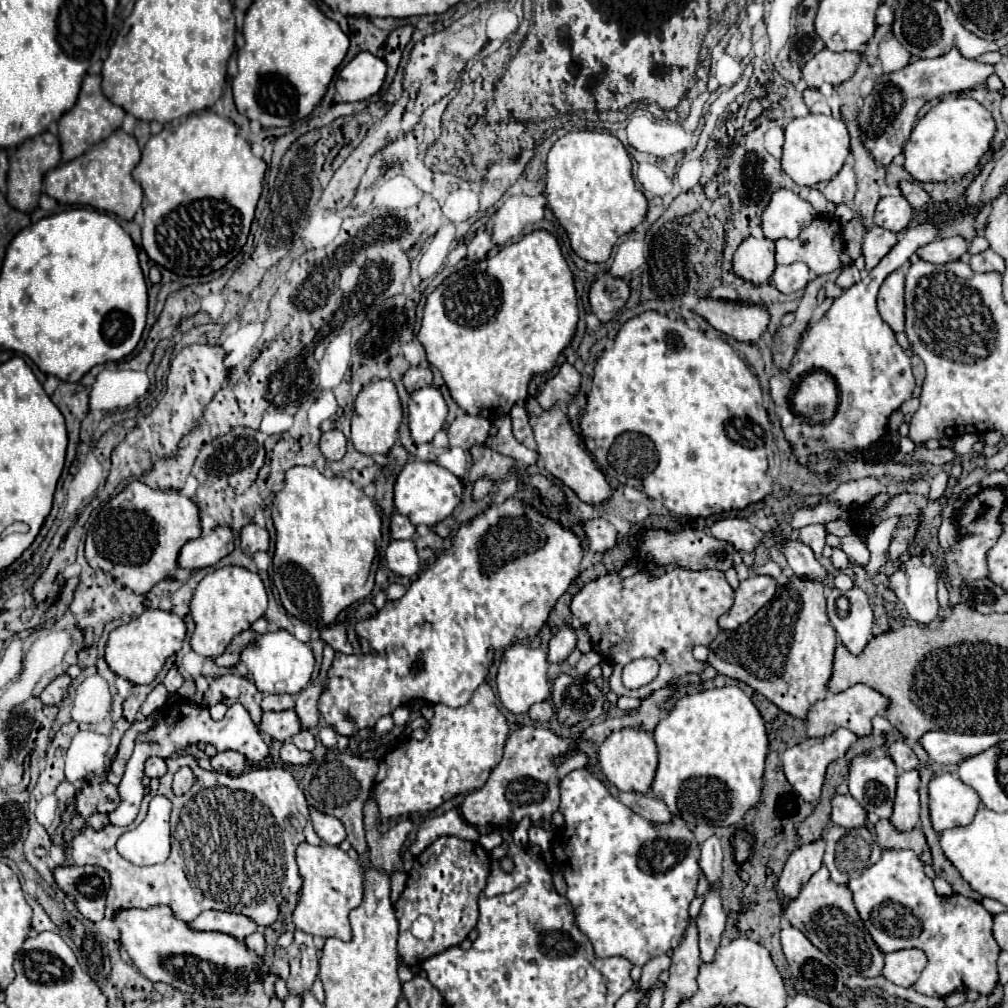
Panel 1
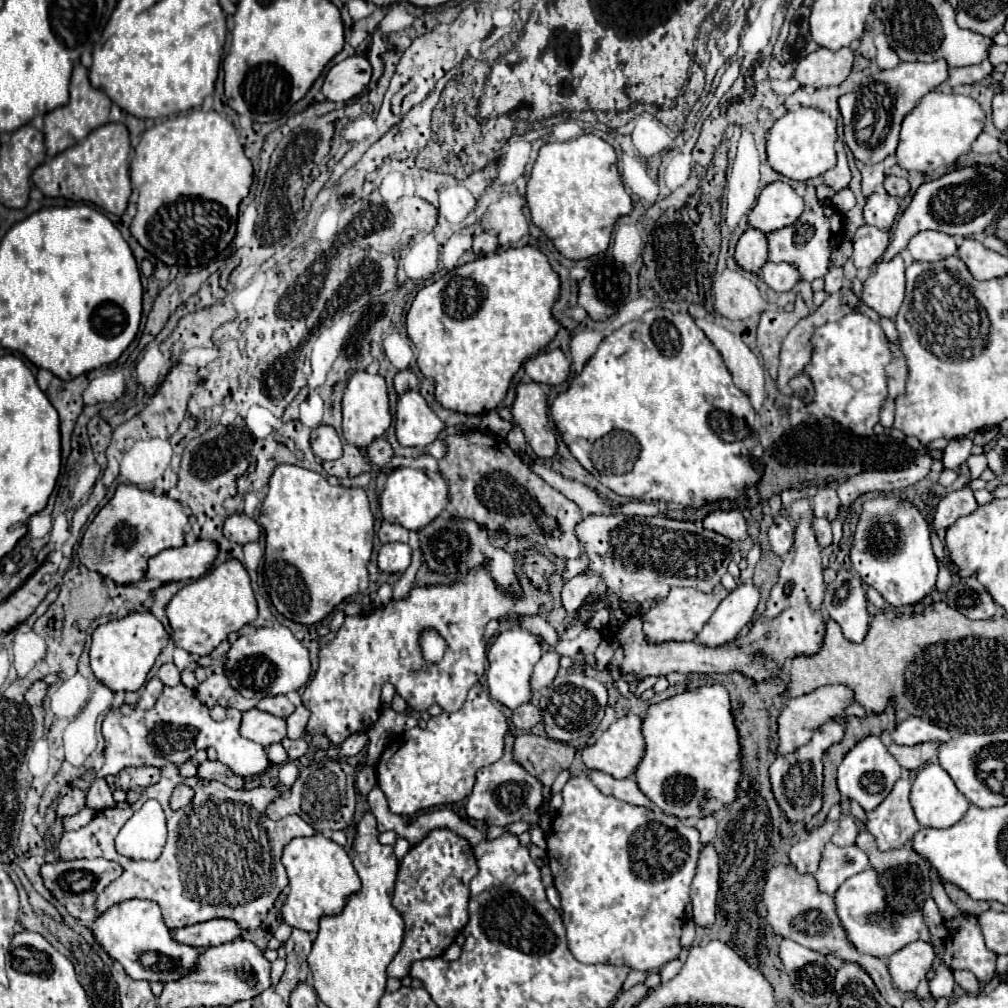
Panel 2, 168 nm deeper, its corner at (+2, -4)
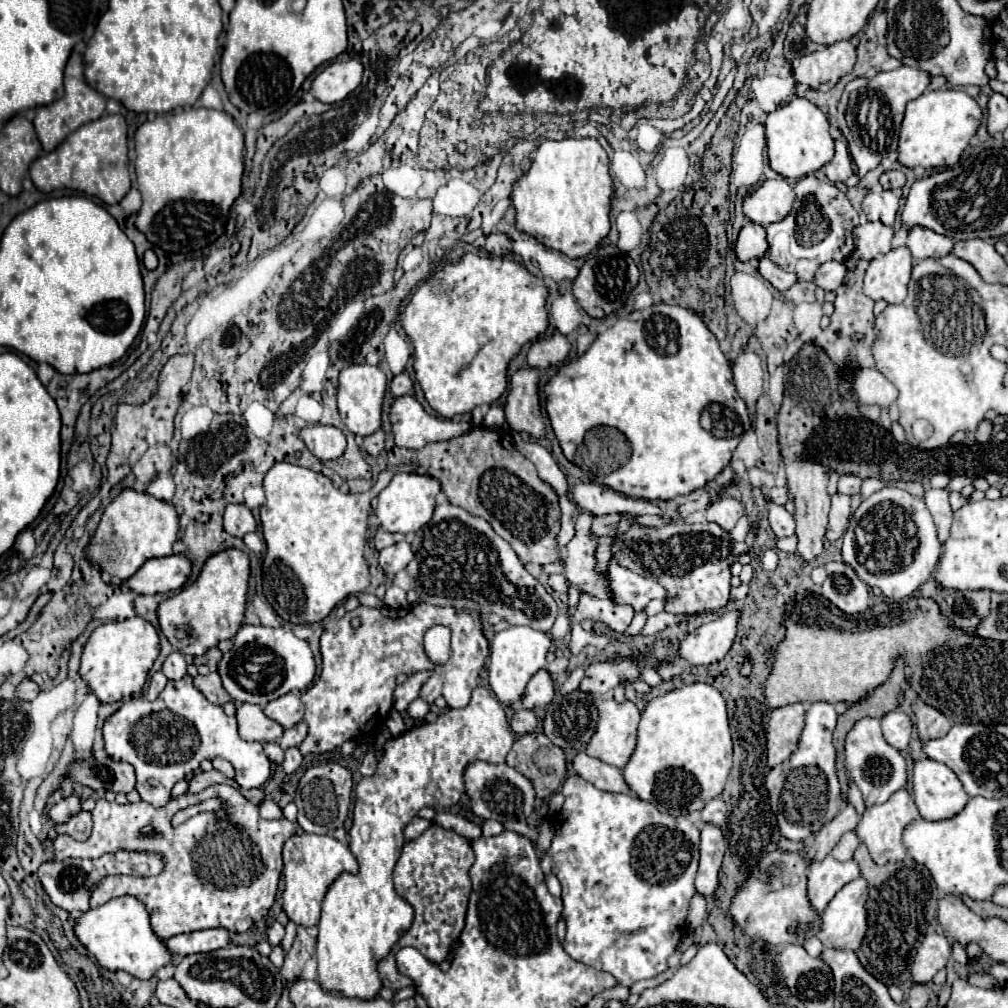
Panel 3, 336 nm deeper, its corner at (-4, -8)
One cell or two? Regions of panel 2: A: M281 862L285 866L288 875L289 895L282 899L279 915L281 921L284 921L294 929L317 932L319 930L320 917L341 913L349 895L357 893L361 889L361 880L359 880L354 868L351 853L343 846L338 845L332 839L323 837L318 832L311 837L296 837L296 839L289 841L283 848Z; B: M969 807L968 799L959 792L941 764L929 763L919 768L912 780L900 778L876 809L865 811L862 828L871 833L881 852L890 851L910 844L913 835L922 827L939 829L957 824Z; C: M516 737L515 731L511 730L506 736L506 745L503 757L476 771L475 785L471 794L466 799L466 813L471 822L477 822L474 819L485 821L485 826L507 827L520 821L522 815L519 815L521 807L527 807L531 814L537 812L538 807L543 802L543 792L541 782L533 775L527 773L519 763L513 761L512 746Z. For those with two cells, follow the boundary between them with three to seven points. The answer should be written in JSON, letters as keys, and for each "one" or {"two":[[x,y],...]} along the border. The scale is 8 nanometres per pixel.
{"A":"one","B":{"two":[[912,780],[909,791],[910,807],[920,827]]},"C":"one"}

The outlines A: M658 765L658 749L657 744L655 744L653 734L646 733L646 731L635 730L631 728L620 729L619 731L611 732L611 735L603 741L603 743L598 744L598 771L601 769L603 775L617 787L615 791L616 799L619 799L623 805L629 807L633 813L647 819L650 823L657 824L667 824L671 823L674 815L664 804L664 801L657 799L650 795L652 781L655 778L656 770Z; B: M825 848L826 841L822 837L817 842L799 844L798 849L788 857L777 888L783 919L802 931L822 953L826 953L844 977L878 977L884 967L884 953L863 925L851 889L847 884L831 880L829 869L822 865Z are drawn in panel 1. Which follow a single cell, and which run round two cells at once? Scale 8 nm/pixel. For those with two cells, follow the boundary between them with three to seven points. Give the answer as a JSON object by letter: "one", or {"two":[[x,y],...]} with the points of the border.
{"A":{"two":[[617,792],[633,791],[649,794]]},"B":{"two":[[822,866],[808,879],[798,894],[783,909]]}}

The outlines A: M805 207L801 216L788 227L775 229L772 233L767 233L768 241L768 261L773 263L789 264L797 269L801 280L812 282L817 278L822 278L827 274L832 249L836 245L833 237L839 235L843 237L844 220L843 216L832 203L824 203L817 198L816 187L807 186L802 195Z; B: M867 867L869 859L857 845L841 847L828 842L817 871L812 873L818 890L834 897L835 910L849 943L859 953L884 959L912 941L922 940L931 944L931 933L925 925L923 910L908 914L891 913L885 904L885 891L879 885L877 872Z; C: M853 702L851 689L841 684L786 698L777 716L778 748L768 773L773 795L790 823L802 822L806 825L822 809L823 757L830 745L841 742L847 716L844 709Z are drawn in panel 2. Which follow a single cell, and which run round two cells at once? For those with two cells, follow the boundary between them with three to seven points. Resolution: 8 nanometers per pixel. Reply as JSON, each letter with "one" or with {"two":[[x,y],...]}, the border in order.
{"A":"one","B":{"two":[[867,868],[850,876],[833,895]]},"C":{"two":[[843,724],[835,718],[829,718],[812,733],[804,744],[791,752],[776,756]]}}

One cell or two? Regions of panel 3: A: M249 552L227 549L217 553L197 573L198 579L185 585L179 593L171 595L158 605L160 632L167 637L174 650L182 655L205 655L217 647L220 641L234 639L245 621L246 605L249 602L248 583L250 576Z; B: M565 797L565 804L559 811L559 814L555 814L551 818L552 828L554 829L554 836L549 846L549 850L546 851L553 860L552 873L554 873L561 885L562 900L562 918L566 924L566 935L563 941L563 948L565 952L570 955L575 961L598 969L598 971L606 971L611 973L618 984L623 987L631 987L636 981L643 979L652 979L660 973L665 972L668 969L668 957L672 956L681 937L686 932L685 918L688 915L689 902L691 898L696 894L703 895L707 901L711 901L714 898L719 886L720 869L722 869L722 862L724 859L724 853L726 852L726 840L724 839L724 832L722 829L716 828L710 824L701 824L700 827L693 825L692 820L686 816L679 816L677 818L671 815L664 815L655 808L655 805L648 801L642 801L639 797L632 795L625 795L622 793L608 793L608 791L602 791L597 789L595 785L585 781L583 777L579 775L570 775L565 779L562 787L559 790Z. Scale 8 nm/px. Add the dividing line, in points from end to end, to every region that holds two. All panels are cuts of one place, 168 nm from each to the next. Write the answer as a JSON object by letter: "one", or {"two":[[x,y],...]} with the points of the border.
{"A":"one","B":{"two":[[700,827],[699,859],[693,879],[693,886],[696,891]]}}

